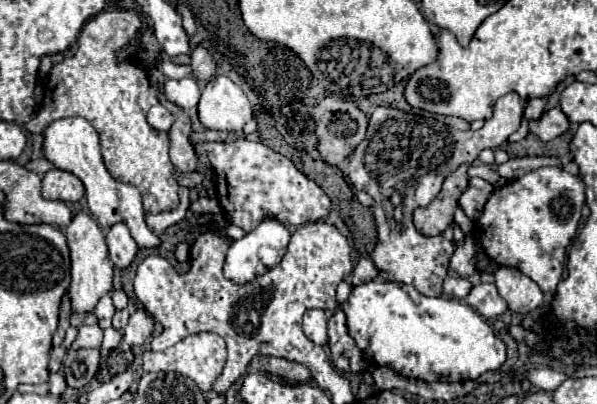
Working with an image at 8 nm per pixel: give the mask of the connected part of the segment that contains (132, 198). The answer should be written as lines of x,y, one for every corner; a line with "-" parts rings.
65,117
49,123
43,129
41,149
43,149
43,157
51,161
57,169
69,171
81,179
81,183
85,185
87,207
103,231
109,231
115,223
125,223
139,247
157,247
161,243
161,239
145,225
141,193
133,185
115,181
105,169
99,149
99,135
89,121
85,121
83,117

